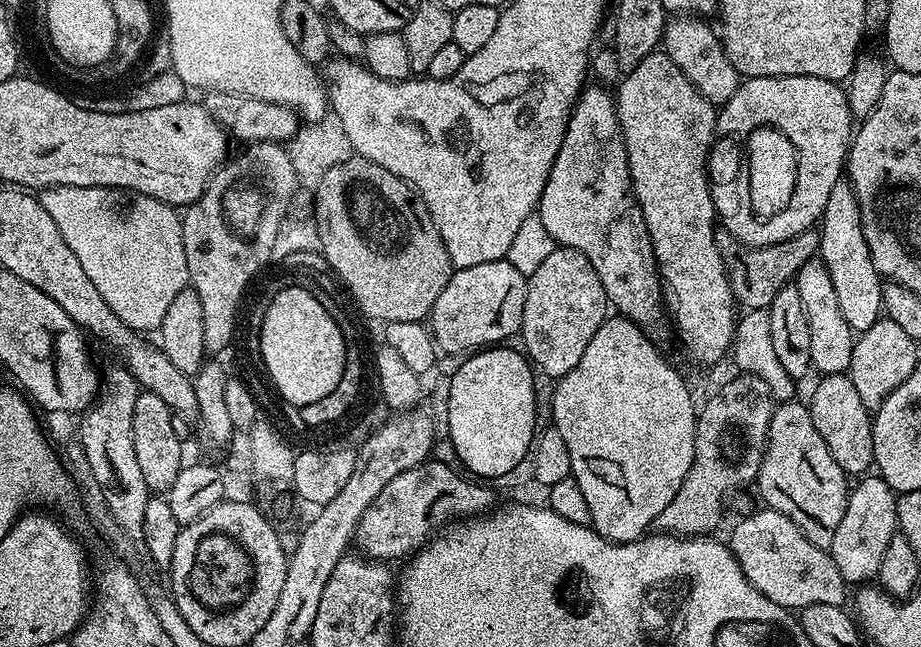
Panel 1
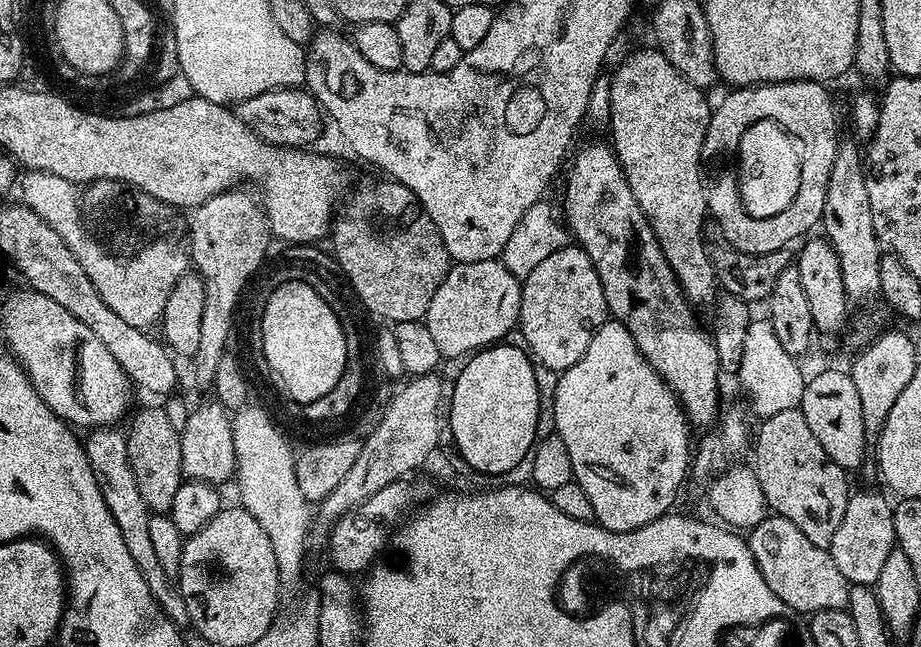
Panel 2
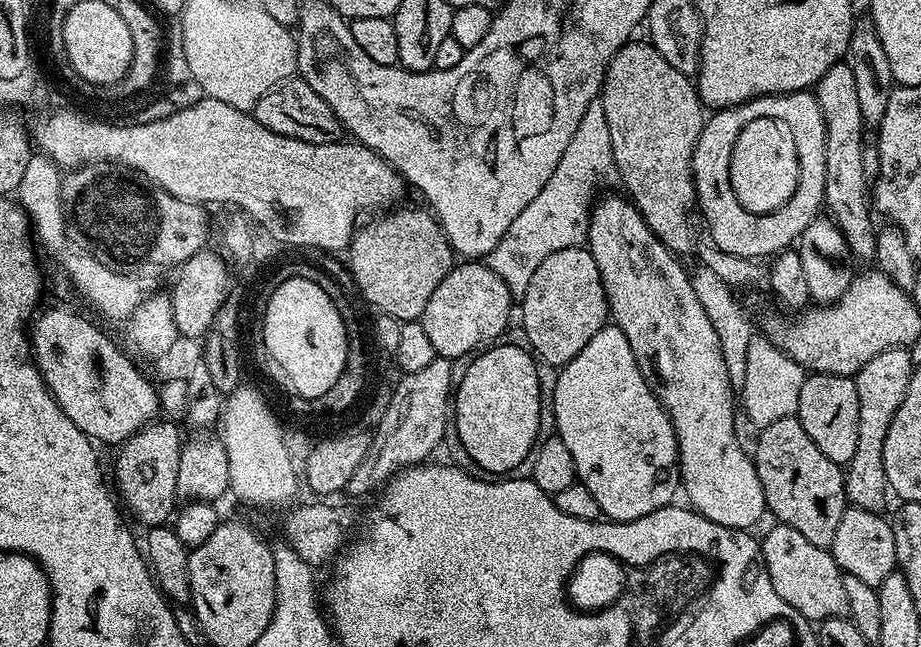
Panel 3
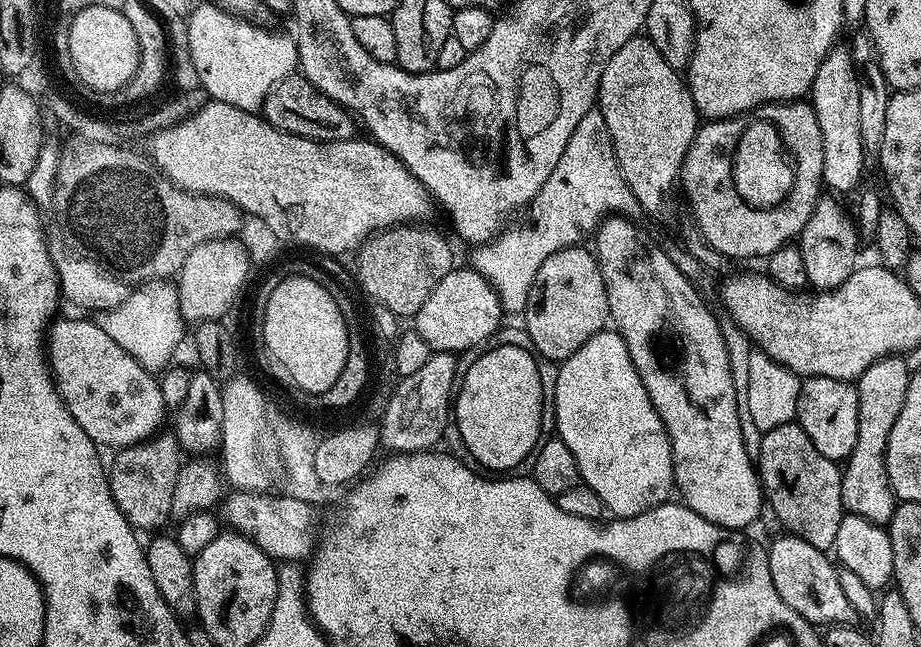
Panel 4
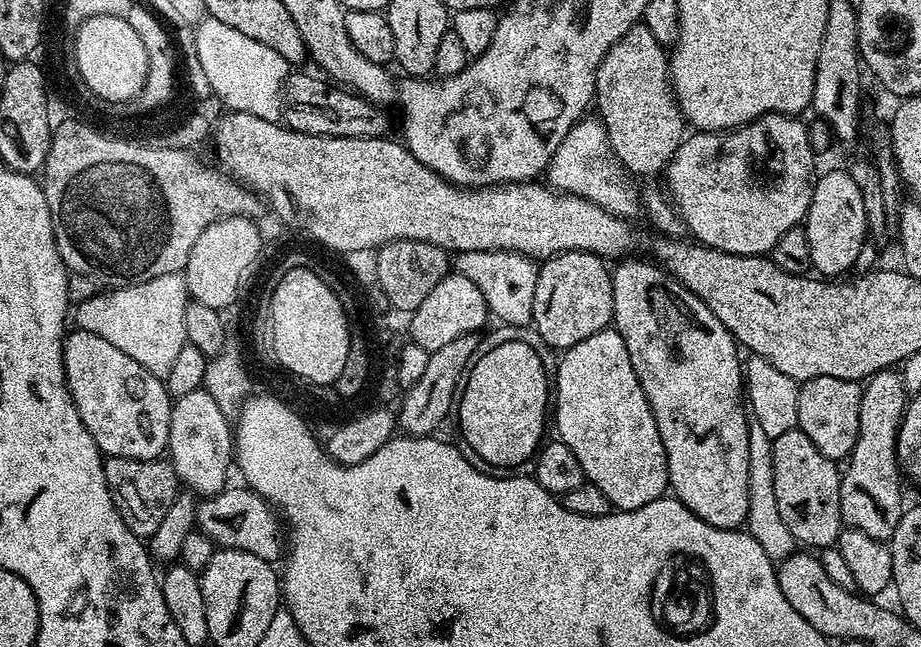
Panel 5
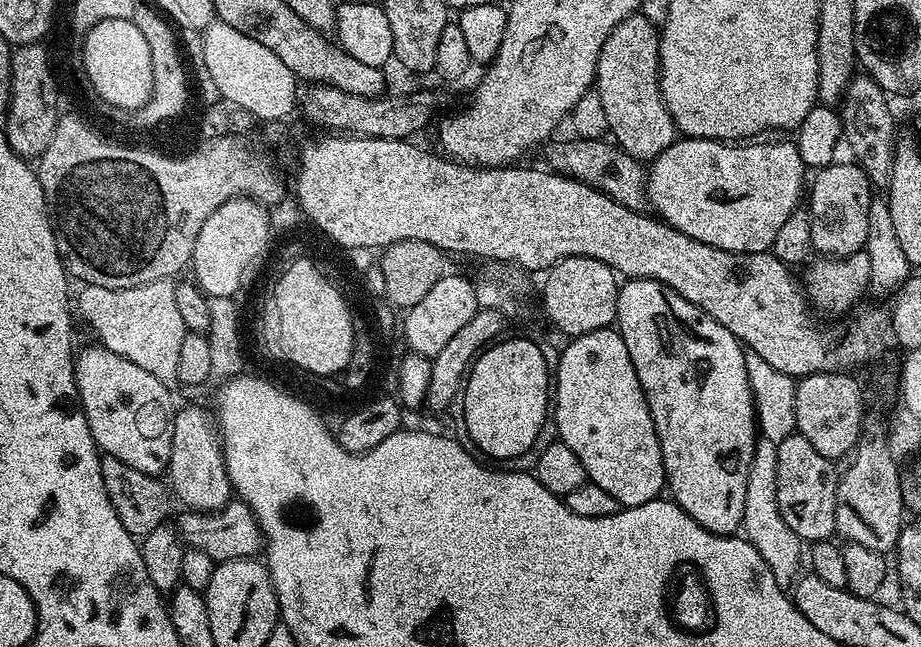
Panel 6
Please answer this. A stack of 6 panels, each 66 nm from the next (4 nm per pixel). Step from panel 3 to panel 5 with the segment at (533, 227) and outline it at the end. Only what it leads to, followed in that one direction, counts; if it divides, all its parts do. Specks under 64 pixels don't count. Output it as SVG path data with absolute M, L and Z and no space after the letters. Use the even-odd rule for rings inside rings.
M586 116L578 120L567 132L562 145L552 155L551 162L544 171L546 182L556 191L584 197L616 216L634 220L634 217L641 215L643 204L635 189L630 188L625 169L609 146L609 136L603 124L599 119L590 117ZM466 250L455 253L455 275L470 278L478 290L482 290L482 298L486 298L486 306L493 317L500 319L501 325L527 329L534 314L534 286L538 286L540 269L537 261L521 252L503 252L502 250Z

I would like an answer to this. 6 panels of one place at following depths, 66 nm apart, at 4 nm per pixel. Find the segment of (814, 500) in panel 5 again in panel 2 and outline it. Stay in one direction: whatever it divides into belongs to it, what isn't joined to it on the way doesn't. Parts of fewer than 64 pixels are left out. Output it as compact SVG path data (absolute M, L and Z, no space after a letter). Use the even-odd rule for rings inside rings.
M799 407L779 411L773 417L759 421L760 429L755 429L756 464L754 471L762 486L765 505L775 515L784 516L814 546L828 548L834 538L834 530L842 526L842 514L846 514L846 506L850 495L845 469L836 465L822 450L818 438L814 438L806 418Z

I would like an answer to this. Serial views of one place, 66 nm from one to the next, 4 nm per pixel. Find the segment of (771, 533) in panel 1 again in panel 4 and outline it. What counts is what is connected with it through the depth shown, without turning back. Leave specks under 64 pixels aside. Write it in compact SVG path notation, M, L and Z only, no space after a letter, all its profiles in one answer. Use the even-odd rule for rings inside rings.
M783 535L767 545L770 578L774 578L774 590L778 590L782 602L813 626L855 625L857 612L850 602L846 602L846 593L838 582L837 565L830 559L829 553L823 548L810 546L810 542L800 536Z

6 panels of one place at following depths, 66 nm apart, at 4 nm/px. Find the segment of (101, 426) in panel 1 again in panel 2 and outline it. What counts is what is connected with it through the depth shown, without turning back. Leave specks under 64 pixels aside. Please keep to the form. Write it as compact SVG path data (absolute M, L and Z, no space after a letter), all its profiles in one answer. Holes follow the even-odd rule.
M109 426L91 429L87 436L83 441L84 453L94 470L96 481L102 490L102 498L114 522L118 522L118 530L122 530L122 538L126 541L130 556L134 558L134 562L138 562L138 570L142 570L142 578L146 578L146 586L150 586L150 594L156 599L160 609L176 623L177 628L187 629L192 619L186 610L186 602L173 577L168 576L166 570L162 570L162 565L154 555L154 545L150 539L150 513L146 504L142 502L142 494L138 494L138 482L134 478L134 470L130 470L127 435L119 427Z

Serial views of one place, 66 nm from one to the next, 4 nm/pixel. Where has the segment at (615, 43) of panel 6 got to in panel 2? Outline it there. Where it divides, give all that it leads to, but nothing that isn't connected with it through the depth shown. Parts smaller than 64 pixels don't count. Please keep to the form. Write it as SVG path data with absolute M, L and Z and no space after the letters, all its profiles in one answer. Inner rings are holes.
M655 46L630 53L617 66L616 72L611 73L611 78L608 120L612 128L610 144L626 174L626 182L630 182L630 190L634 190L634 198L638 198L638 206L642 206L642 214L646 214L654 230L654 238L658 238L658 246L662 246L662 254L666 262L670 262L684 296L693 305L711 305L717 295L718 285L714 266L704 253L704 226L709 210L706 180L704 184L700 177L700 160L704 156L704 139L710 126L713 105L708 104L704 97L707 95L701 88L686 82L686 78L682 78L682 74L670 66L668 59Z

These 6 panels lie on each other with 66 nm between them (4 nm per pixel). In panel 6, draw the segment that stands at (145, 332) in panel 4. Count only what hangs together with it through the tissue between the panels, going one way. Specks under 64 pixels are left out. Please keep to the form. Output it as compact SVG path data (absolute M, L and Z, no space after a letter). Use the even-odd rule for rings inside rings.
M156 280L154 283L143 284L132 288L108 288L83 285L76 301L77 313L90 324L91 328L98 332L101 345L108 348L120 357L134 362L136 366L147 370L158 378L164 385L173 387L178 381L178 360L181 356L182 340L187 334L187 328L182 320L178 304L175 300L173 287L165 280Z

